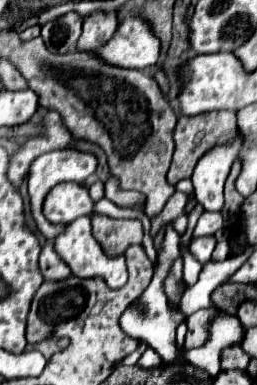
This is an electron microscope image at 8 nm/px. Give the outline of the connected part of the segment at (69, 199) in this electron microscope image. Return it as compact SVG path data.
M59 183L49 191L43 203L43 215L51 223L71 223L83 215L91 215L93 205L87 187L79 183Z

